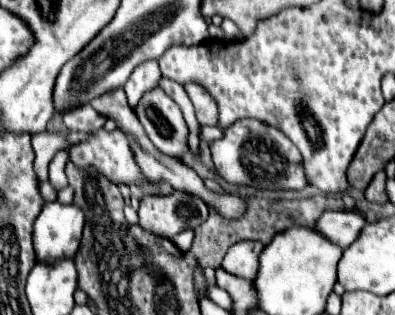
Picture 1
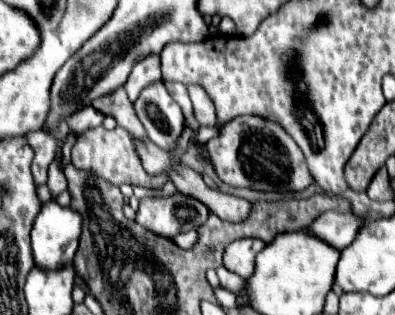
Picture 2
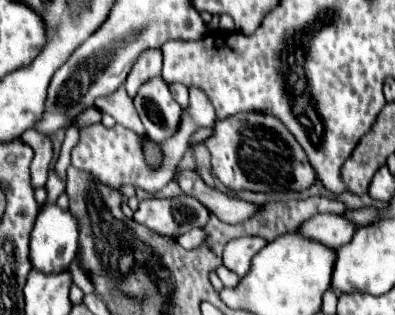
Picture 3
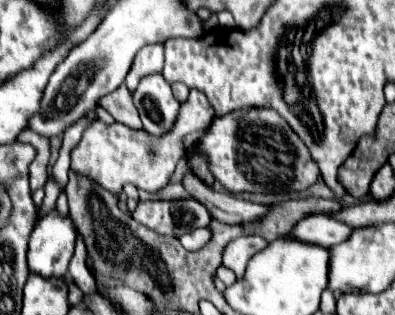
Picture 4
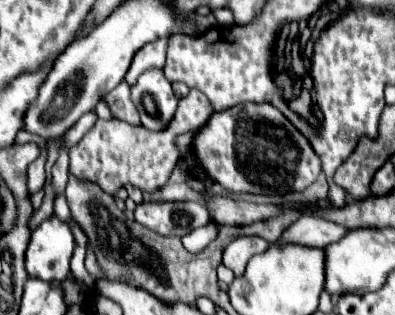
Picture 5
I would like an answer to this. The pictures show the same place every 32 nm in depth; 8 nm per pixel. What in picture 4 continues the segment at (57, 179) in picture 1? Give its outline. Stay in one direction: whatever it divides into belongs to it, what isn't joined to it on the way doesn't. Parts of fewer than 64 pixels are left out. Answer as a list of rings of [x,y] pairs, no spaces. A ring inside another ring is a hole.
[[[50,176],[48,182],[46,182],[46,186],[44,186],[44,190],[46,190],[46,198],[44,198],[42,206],[40,206],[40,216],[42,216],[42,212],[48,212],[48,208],[54,208],[56,198],[58,198],[58,194],[62,192],[62,186],[56,184],[56,180]]]

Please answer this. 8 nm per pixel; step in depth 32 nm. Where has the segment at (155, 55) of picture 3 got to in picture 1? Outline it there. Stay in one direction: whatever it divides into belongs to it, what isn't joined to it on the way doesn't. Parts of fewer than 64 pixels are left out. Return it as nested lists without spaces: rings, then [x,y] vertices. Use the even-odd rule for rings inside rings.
[[[140,64],[140,68],[136,68],[136,72],[132,72],[130,80],[124,84],[124,92],[128,96],[128,104],[132,110],[138,106],[138,102],[142,100],[142,96],[146,92],[156,88],[160,76],[162,74],[160,74],[158,64]]]

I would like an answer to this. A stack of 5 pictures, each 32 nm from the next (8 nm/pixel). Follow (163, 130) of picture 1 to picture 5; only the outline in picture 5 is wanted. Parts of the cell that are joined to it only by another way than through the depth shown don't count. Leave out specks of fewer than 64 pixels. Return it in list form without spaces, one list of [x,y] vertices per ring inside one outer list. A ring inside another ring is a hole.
[[[162,70],[140,76],[136,88],[132,88],[132,102],[140,112],[142,126],[154,132],[166,130],[178,108],[178,98]]]

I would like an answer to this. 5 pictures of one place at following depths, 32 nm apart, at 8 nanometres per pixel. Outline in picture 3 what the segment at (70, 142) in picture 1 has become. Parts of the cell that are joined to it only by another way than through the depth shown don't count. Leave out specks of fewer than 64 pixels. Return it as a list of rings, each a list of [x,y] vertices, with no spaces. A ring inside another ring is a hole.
[[[26,132],[24,142],[28,146],[34,146],[34,160],[32,160],[32,184],[34,188],[40,188],[46,184],[48,168],[52,162],[52,138],[42,132]]]

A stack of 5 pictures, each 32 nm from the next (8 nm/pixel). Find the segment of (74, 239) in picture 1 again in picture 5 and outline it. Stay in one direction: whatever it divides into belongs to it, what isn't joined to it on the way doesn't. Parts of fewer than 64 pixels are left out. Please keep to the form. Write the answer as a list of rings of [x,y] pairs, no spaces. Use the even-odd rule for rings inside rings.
[[[50,216],[30,236],[26,270],[40,280],[64,280],[70,272],[74,234],[68,222]]]

